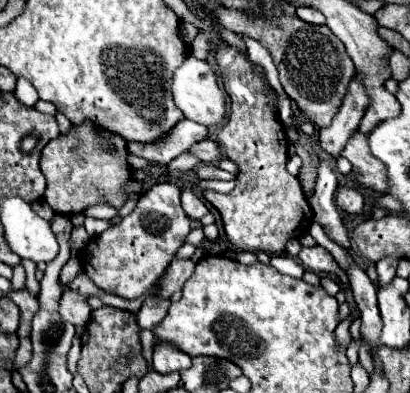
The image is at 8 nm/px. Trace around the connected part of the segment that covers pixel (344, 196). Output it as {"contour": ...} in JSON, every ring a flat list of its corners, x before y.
{"contour":[[350,187,338,189,336,205,350,215,362,215,364,213,364,197,356,189,350,189]]}

